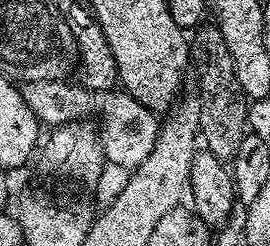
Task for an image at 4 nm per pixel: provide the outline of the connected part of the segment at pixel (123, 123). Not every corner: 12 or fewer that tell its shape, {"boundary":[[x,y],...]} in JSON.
{"boundary":[[61,81],[21,85],[39,123],[98,113],[107,163],[144,164],[160,118],[125,92]]}

